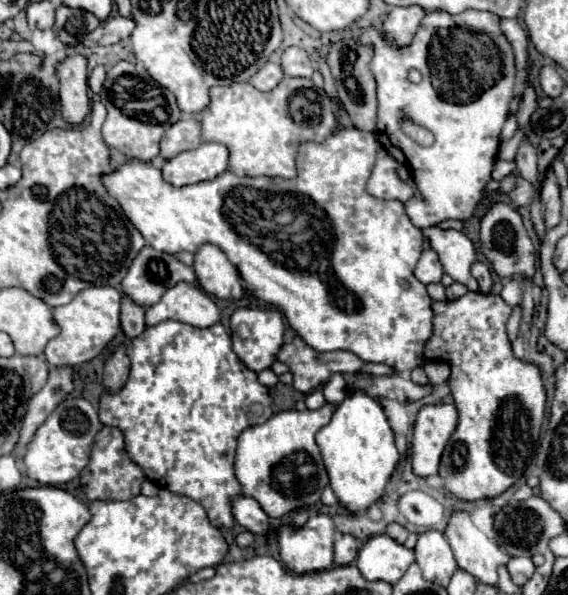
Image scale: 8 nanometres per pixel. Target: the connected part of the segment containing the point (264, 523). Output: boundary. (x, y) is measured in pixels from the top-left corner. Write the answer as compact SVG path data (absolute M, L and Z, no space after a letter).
M236 495L232 499L232 515L234 515L236 523L240 523L244 529L248 529L256 535L264 535L270 527L270 519L262 511L260 503L246 495Z

